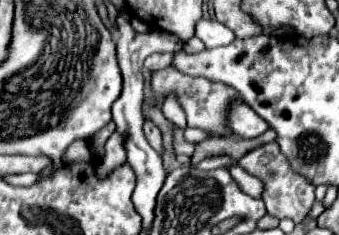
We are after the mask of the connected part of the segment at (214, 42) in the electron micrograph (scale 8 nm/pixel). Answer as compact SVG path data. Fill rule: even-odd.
M201 19L195 27L195 35L205 43L207 49L227 45L235 39L233 31L229 27L225 27L223 23L219 23L217 19Z

